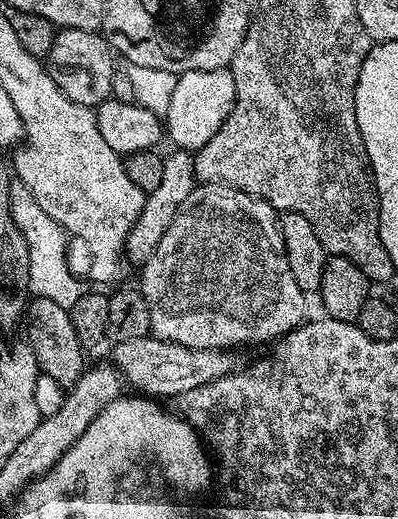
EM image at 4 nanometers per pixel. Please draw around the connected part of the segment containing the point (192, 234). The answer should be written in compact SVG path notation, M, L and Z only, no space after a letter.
M214 181L193 188L140 271L139 290L147 301L150 332L156 338L191 349L223 351L244 343L277 341L288 336L294 327L300 327L306 318L307 295L293 276L278 212L267 200L257 199L225 183Z

